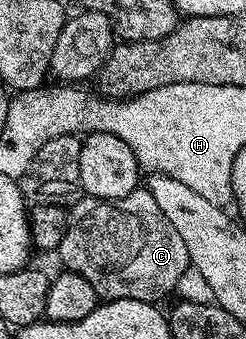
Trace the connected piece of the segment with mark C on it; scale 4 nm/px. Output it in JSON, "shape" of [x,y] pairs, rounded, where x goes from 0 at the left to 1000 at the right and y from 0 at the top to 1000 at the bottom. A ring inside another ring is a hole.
{"shape":[[[561,555],[508,584],[362,584],[329,581],[276,634],[268,696],[236,740],[244,785],[317,814],[366,826],[394,882],[407,885],[577,885],[646,894],[699,853],[728,847],[772,796],[756,708],[724,696],[707,661],[659,637],[659,614],[593,555]]]}

